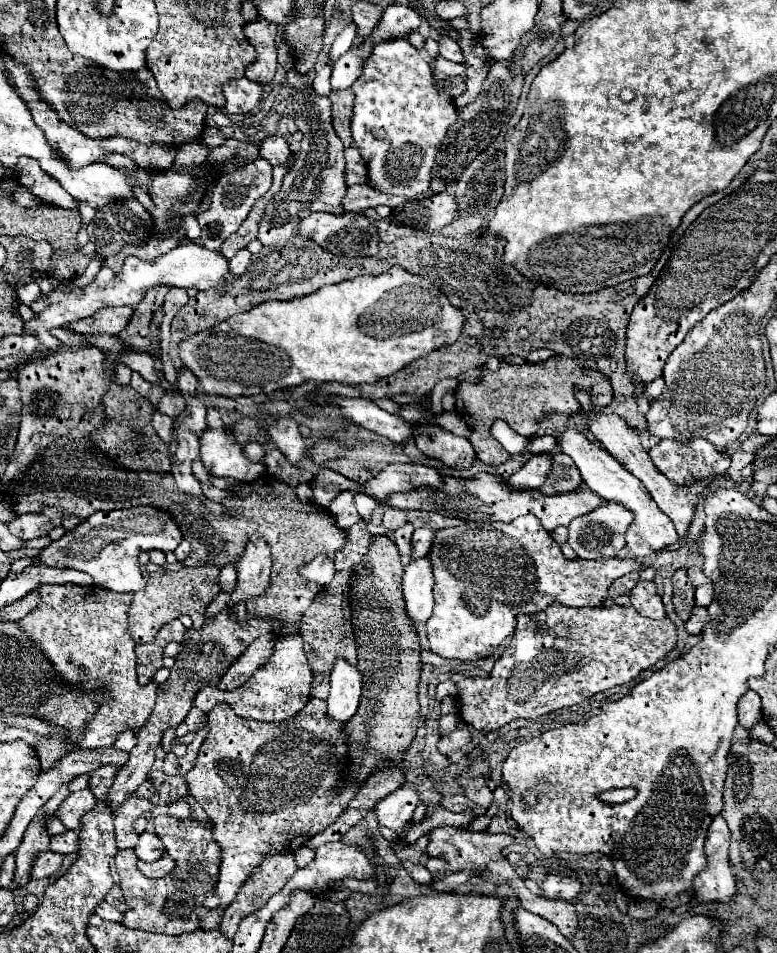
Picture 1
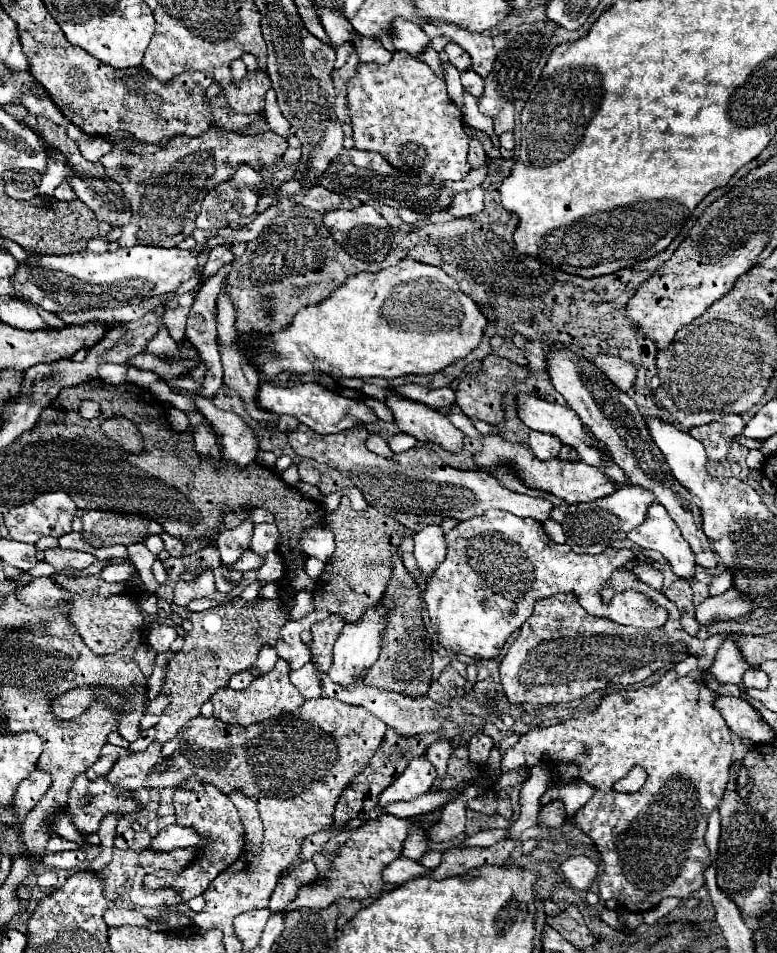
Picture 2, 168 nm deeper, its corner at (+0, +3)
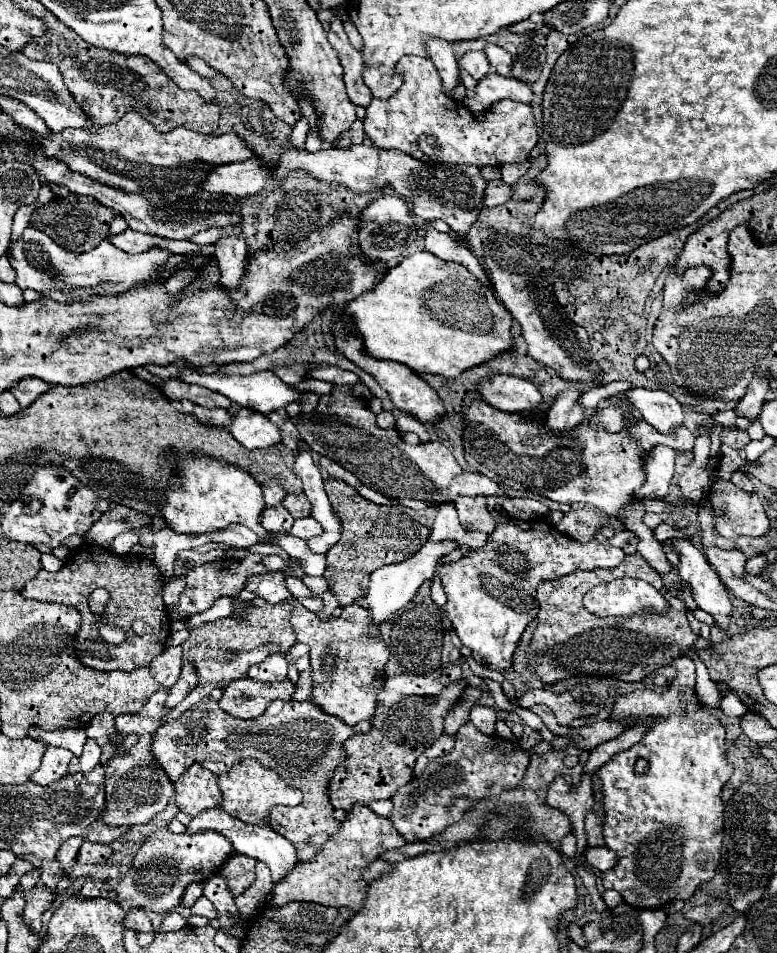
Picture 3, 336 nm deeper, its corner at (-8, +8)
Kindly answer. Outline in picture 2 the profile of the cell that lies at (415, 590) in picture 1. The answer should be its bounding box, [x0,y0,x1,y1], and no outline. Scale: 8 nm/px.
[413,525,445,581]

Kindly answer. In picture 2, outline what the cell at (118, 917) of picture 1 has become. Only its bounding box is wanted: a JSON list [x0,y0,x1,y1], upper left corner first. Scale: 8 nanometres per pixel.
[105,909,147,927]

